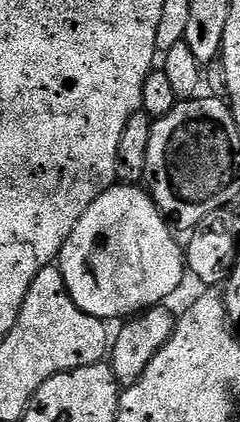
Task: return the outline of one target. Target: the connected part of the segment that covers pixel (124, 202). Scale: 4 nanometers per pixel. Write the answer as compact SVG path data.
M138 184L108 187L80 216L80 224L72 228L72 236L56 259L72 300L84 312L103 320L126 320L163 305L188 274L183 243L174 239L175 231L158 209L155 195L142 188Z

